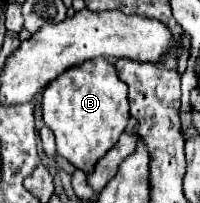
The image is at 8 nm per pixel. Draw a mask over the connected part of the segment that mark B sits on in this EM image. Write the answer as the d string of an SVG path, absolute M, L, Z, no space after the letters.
M104 58L68 68L42 94L44 124L56 136L58 154L82 172L94 170L94 164L118 142L130 118L128 110L128 86L118 78L114 64Z

